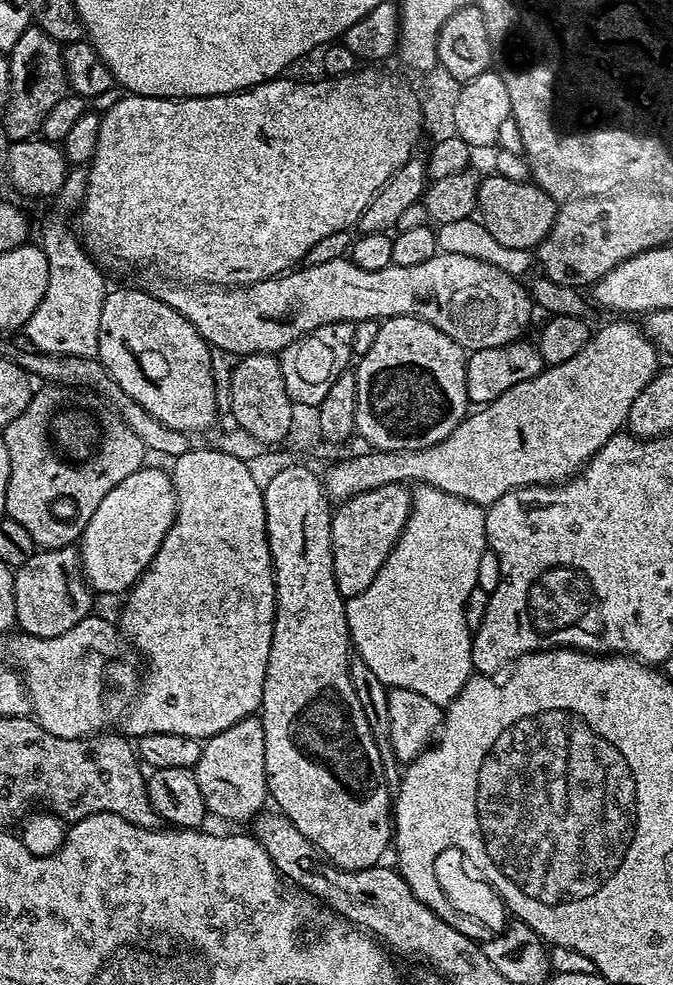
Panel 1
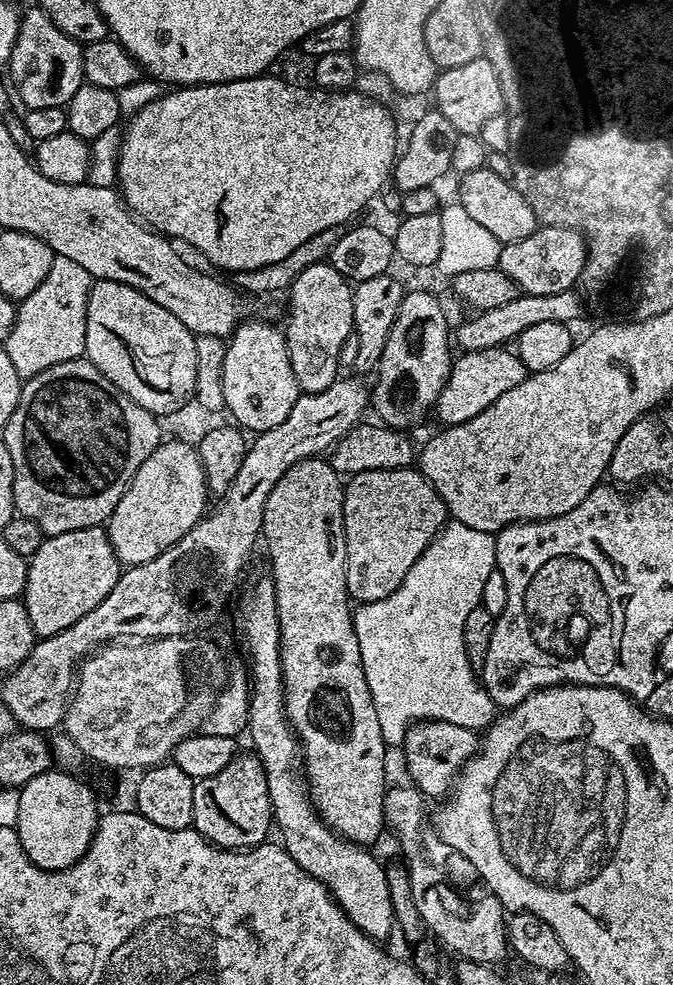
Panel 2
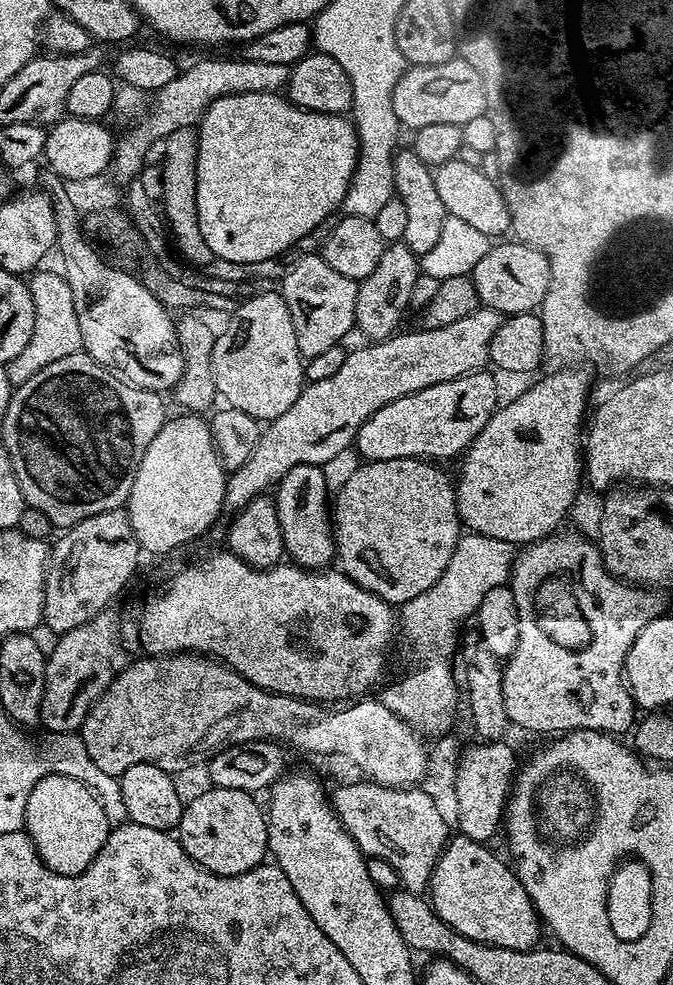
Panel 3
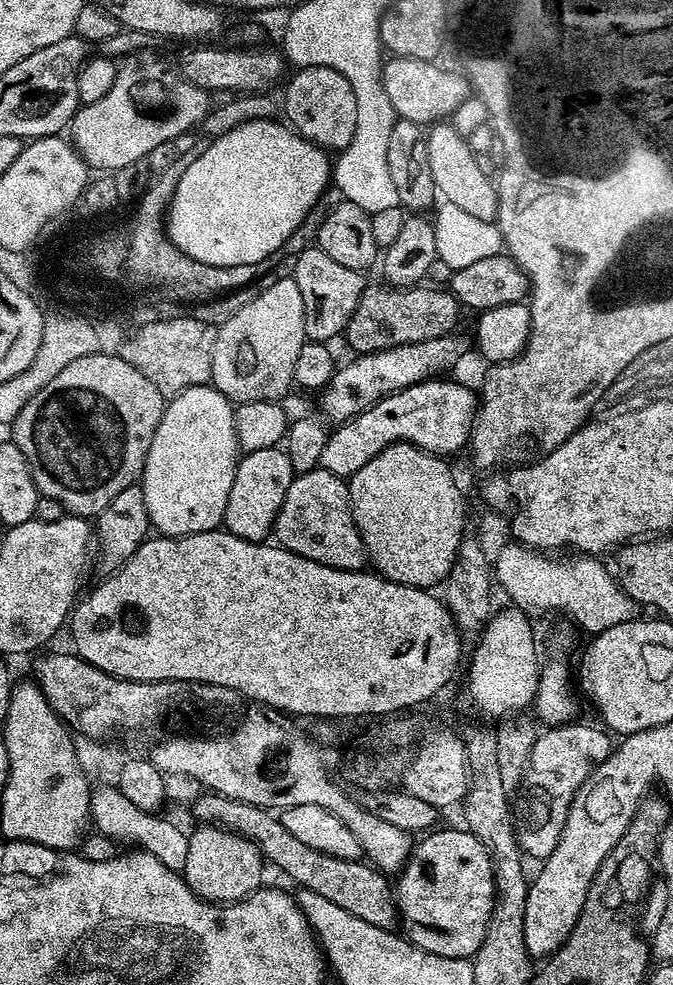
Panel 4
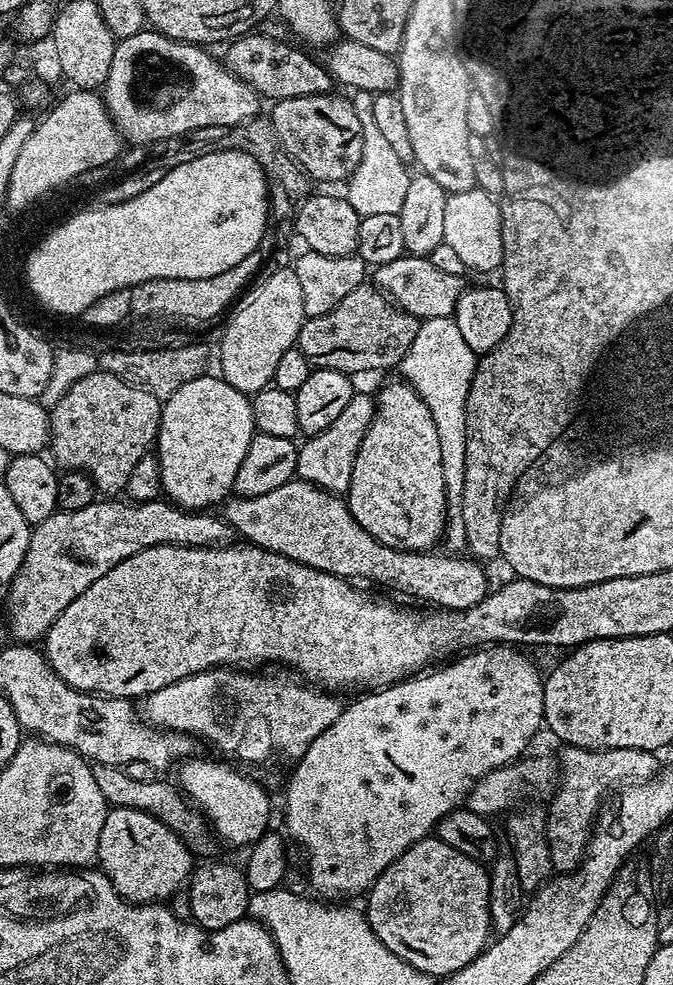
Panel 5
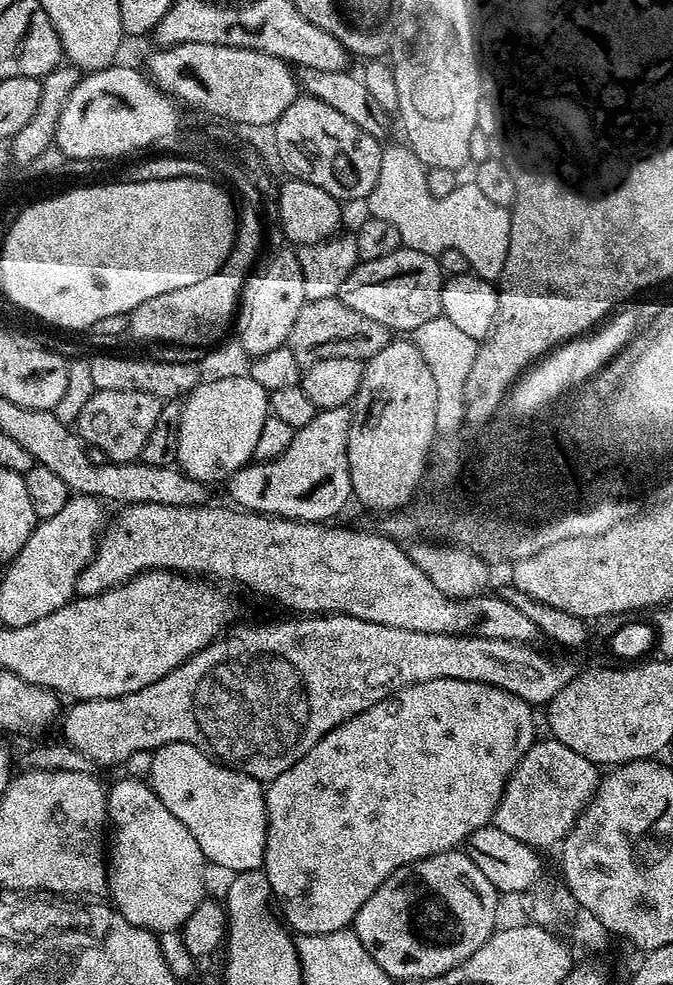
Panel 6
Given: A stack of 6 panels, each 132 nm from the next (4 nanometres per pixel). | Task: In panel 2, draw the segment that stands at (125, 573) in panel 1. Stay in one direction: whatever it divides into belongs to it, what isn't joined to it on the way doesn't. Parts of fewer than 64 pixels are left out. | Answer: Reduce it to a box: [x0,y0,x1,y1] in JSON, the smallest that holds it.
[106,439,210,565]

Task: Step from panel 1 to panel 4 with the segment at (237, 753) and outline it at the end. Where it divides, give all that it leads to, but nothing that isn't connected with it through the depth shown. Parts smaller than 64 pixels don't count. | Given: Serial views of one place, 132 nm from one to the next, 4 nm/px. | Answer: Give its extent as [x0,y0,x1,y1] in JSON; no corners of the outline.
[182,826,266,906]

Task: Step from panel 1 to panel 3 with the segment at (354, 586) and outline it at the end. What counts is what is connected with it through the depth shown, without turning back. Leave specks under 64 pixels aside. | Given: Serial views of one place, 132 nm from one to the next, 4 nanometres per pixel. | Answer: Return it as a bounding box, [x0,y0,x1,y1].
[334,458,462,606]

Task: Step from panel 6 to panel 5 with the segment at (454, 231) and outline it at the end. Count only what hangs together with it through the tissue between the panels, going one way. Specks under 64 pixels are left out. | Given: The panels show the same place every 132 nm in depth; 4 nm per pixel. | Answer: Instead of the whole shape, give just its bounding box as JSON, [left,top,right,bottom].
[346,107,410,217]

